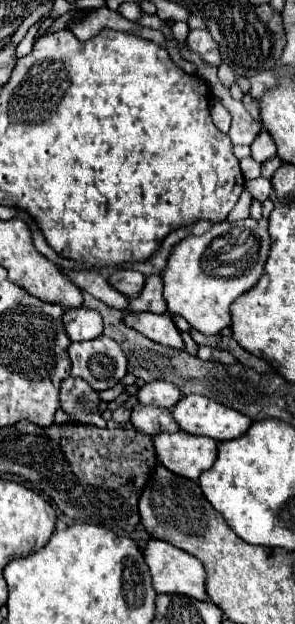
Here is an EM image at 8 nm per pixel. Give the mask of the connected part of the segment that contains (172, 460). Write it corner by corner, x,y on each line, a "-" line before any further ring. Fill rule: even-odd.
185,431
159,433
153,437
153,445
157,459
173,473
187,479
199,479
217,459
215,439
189,435

